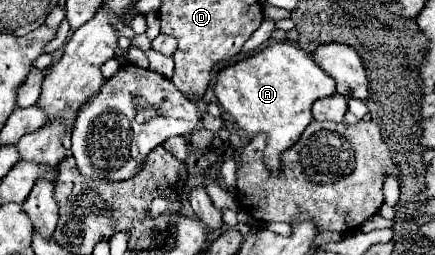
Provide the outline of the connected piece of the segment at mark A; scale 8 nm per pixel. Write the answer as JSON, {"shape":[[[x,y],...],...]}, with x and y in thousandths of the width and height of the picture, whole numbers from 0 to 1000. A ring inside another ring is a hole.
{"shape":[[[630,165],[616,188],[607,188],[602,204],[561,227],[515,275],[501,282],[501,314],[492,337],[497,384],[506,400],[506,416],[547,478],[547,494],[566,518],[570,541],[607,518],[611,525],[611,588],[607,588],[607,643],[611,667],[625,690],[639,690],[648,675],[648,596],[667,573],[676,573],[685,557],[685,541],[694,533],[699,502],[717,478],[717,408],[731,384],[754,384],[763,376],[772,353],[768,314],[713,227],[708,204],[699,204],[694,188],[662,173],[662,165]]]}

